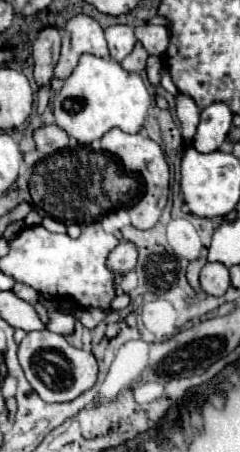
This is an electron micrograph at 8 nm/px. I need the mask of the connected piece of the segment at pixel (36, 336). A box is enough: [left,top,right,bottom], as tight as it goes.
[18,331,98,403]

